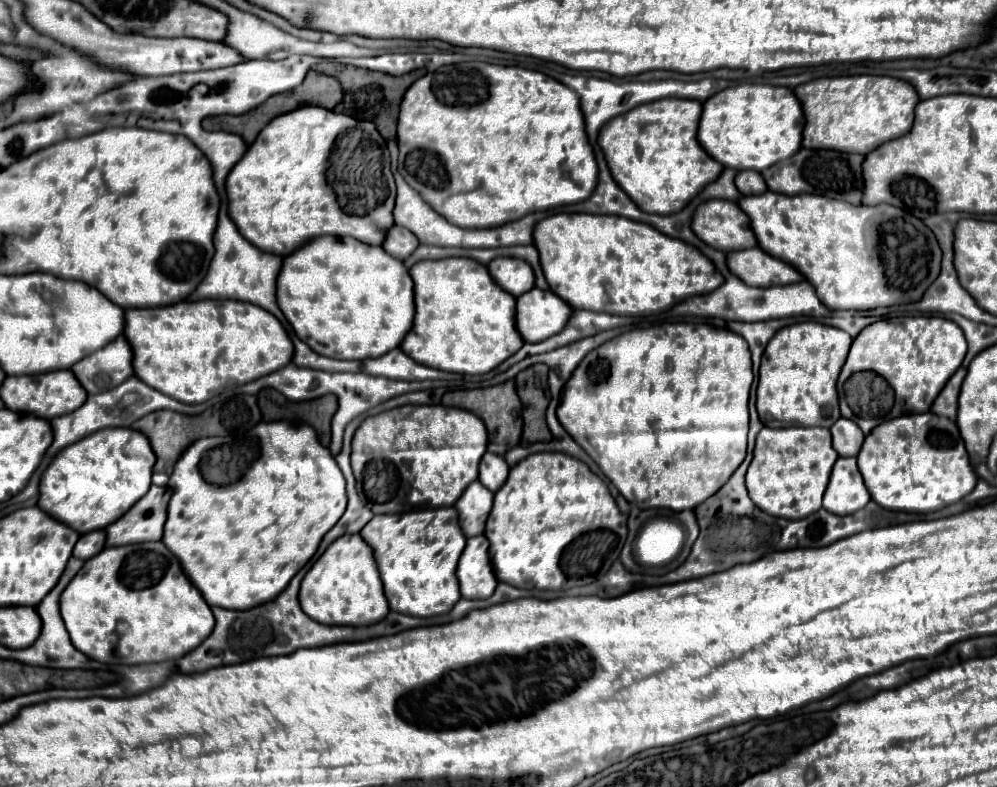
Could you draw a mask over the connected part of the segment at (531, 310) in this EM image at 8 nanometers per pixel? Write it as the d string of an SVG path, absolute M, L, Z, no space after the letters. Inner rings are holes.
M534 288L516 298L516 330L524 342L542 342L566 326L572 308L554 292Z

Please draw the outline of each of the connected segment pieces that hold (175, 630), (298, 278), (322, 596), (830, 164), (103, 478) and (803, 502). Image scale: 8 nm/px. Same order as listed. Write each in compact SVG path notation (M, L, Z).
M162 542L104 548L102 554L86 560L60 596L60 614L72 644L88 658L104 664L146 664L180 658L208 638L214 628L210 606Z
M318 238L314 242L306 242L306 246L302 246L302 250L294 250L294 254L290 254L290 258L284 258L282 268L278 272L276 298L278 298L278 306L280 306L282 314L286 316L286 320L290 322L290 326L294 328L296 336L302 342L306 342L316 354L322 354L322 356L328 356L328 358L338 358L338 360L378 358L378 356L382 356L382 354L398 348L400 342L402 342L402 338L412 328L412 320L414 320L414 284L412 284L412 278L410 278L408 270L402 264L402 260L390 256L380 246L366 246L366 244L362 244L362 242L354 240L354 238Z
M344 534L308 570L300 588L302 610L322 624L370 626L390 612L372 548L360 534Z
M798 150L798 154L790 156L786 162L778 162L762 172L762 178L772 192L780 192L786 196L796 194L820 194L836 200L844 200L850 204L860 204L864 192L862 178L862 154L842 154L834 150Z
M132 428L98 430L74 446L66 446L54 458L42 476L38 506L80 534L102 530L146 494L154 464L156 456L142 432Z
M762 428L754 458L746 472L746 488L760 510L770 516L800 520L822 508L822 496L838 454L830 442L830 430L822 428Z

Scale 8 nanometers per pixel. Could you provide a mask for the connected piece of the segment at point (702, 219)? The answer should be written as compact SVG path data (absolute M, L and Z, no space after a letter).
M708 200L700 204L694 210L690 226L702 242L722 252L756 246L748 216L730 200Z

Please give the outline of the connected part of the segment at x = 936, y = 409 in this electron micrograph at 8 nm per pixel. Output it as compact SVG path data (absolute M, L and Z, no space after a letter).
M958 368L954 372L954 376L946 382L946 386L942 388L942 392L938 394L938 398L934 400L930 412L938 414L938 416L946 416L950 420L956 420L956 410L958 410L958 394L960 394L960 386L962 380L966 376L966 370L962 372L962 368Z

